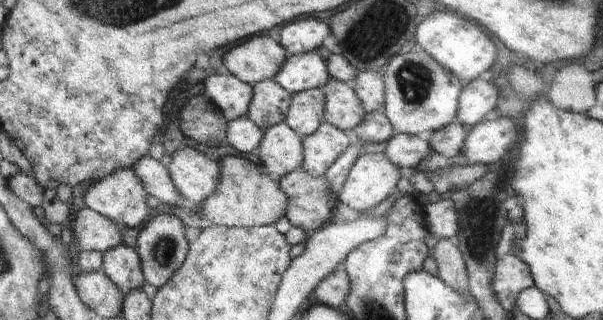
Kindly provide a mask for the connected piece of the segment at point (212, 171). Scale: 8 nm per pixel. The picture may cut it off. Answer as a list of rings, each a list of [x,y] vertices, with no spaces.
[[[191,146],[174,149],[170,158],[167,170],[187,205],[196,205],[212,195],[220,177],[217,161],[206,159]]]

